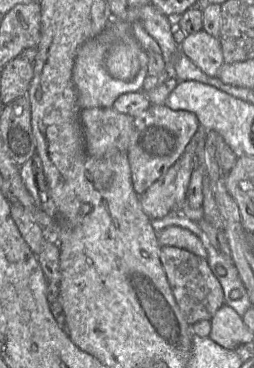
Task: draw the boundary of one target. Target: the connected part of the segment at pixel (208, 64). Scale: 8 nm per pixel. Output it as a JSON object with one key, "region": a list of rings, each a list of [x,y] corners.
{"region":[[[201,30],[187,35],[179,47],[205,74],[218,77],[218,72],[225,63],[219,38]]]}

